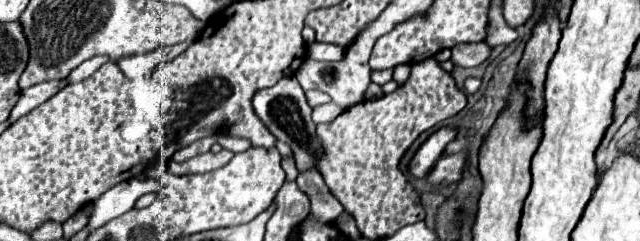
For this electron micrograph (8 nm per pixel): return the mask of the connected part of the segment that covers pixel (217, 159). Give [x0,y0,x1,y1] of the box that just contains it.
[177,150,233,172]

